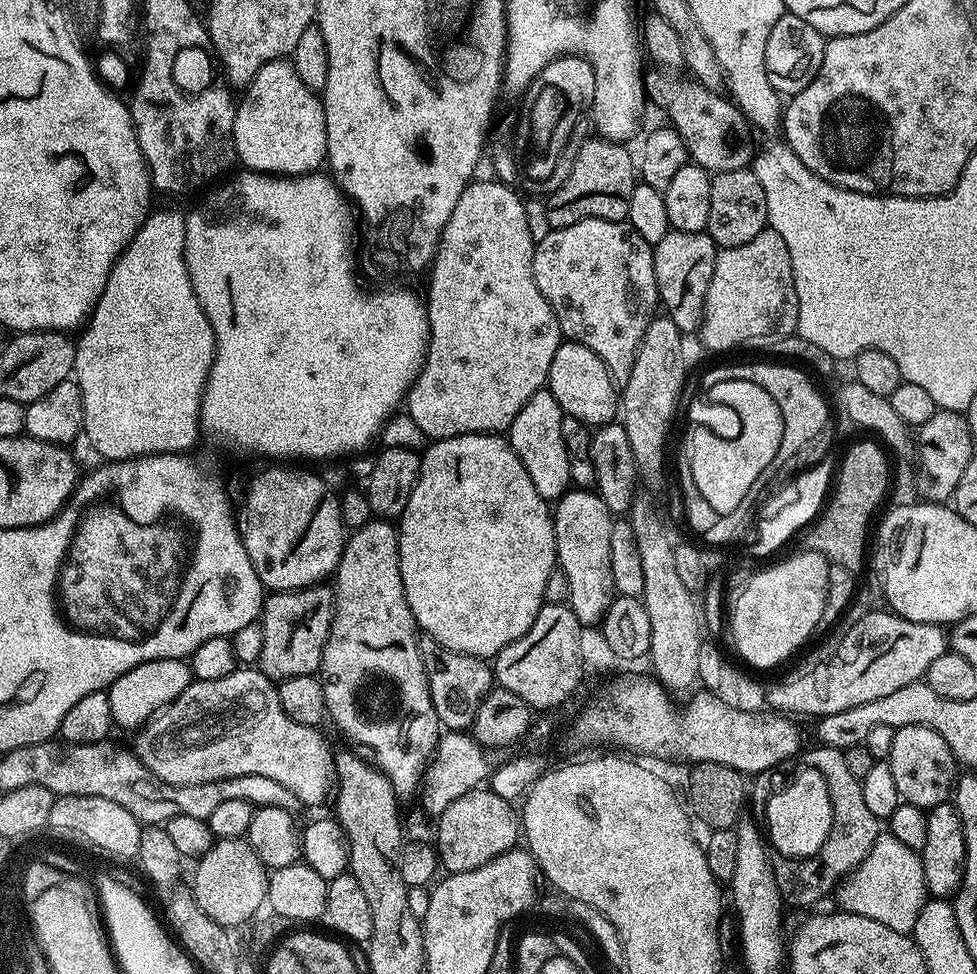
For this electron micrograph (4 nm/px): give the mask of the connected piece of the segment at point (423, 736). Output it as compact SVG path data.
M379 518L369 520L366 526L355 529L345 539L344 549L340 555L340 561L334 573L334 607L332 609L332 625L330 634L326 638L326 646L320 662L319 678L322 682L322 694L326 694L327 719L336 723L336 728L348 740L353 740L356 744L361 744L364 748L372 748L371 759L375 767L384 773L384 777L390 782L390 786L396 792L397 797L417 795L422 781L426 775L426 769L432 759L432 754L440 743L442 735L442 725L438 714L434 710L434 702L430 698L430 686L428 685L428 675L422 662L420 653L420 642L418 639L418 629L416 619L406 602L406 594L402 586L402 574L400 573L400 555L398 554L398 528L395 523Z

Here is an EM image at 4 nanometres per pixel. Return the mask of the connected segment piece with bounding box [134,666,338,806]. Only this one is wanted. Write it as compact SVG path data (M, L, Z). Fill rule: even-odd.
M240 666L236 671L226 674L226 678L214 678L214 682L206 682L205 680L193 679L189 688L182 690L182 694L178 694L178 698L173 704L168 705L161 712L157 712L147 725L141 727L135 733L136 744L134 743L134 751L136 757L144 763L150 771L158 778L162 778L162 782L170 782L174 786L194 786L202 782L218 782L222 778L234 778L235 776L245 776L246 774L258 774L262 778L271 778L273 782L279 782L281 786L286 786L286 790L290 790L290 794L294 794L299 798L301 805L320 804L324 799L333 795L334 789L337 787L336 780L336 762L334 752L328 749L328 744L324 741L323 731L320 728L311 728L310 726L302 726L298 722L294 722L294 718L290 718L282 710L282 706L278 702L278 694L276 693L277 685L269 680L263 672L252 666Z

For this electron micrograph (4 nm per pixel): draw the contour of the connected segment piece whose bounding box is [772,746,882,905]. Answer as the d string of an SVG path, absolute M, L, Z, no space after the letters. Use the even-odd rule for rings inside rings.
M816 746L814 750L801 751L799 756L808 760L812 768L824 768L824 776L828 776L828 792L832 792L832 836L829 837L828 844L824 844L824 852L820 852L816 860L804 860L804 864L796 864L796 860L772 861L778 890L789 905L818 903L828 891L832 892L837 887L841 878L857 868L882 833L882 821L870 814L870 809L862 798L860 781L854 778L854 774L850 774L841 749Z

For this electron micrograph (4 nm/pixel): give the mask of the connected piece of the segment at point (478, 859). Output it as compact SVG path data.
M488 786L470 788L460 798L454 798L454 802L450 802L435 821L434 847L439 867L448 874L478 870L478 866L517 847L522 828L518 823L517 809L515 812L512 808L515 807L509 801L498 798L498 794L494 794Z

